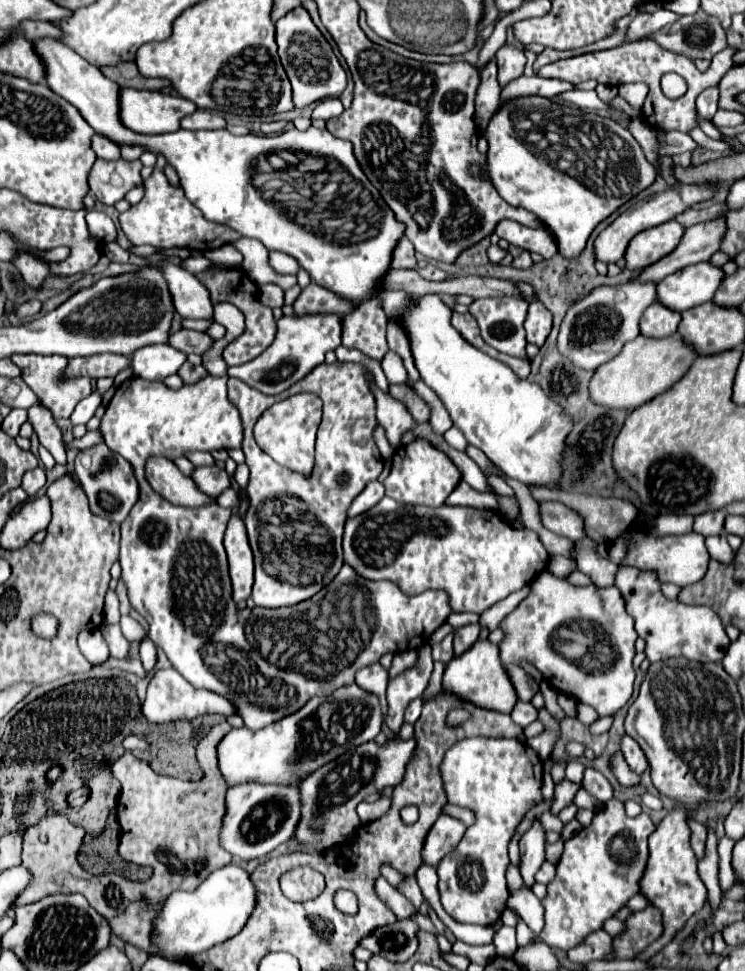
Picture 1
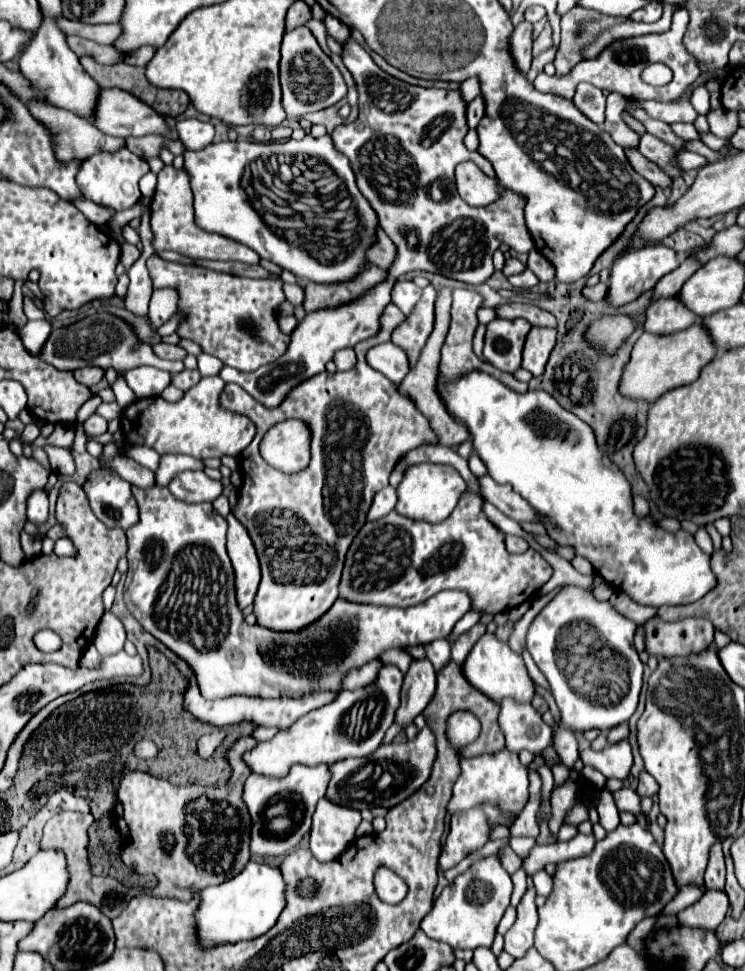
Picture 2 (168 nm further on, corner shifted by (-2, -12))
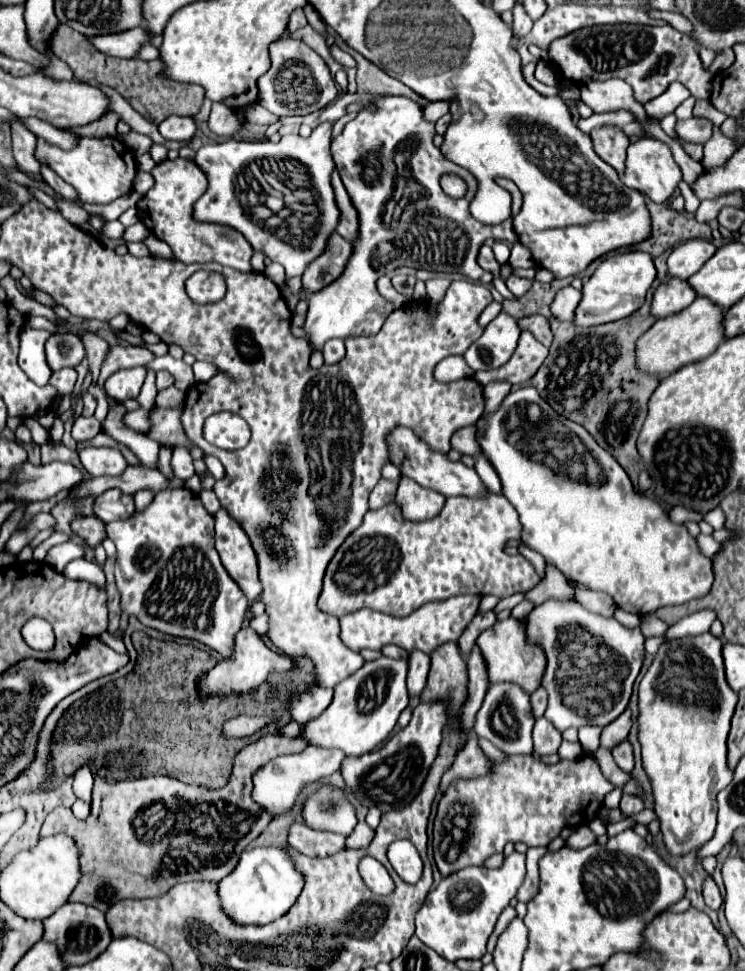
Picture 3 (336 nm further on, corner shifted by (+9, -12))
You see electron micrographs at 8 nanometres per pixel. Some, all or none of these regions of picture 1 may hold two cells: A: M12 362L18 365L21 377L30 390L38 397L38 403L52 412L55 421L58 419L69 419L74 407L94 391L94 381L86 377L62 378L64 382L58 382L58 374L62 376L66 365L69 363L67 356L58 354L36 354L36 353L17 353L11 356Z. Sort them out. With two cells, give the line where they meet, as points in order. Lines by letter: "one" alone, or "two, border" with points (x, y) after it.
A: one

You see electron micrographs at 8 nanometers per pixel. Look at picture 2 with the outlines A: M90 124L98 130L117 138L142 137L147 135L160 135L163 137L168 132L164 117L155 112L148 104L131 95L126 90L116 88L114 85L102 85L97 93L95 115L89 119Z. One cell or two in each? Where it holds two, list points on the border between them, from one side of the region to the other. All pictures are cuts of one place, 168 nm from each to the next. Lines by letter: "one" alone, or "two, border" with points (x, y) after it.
A: one

